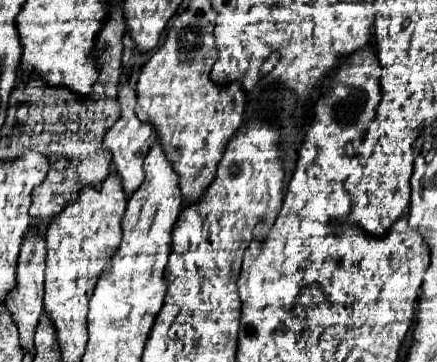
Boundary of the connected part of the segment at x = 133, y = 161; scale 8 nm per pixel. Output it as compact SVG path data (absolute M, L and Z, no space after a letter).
M122 84L118 90L118 102L120 102L120 118L116 120L116 124L106 132L104 136L104 150L112 154L112 164L114 170L118 172L118 176L122 178L122 188L126 198L130 198L130 194L134 194L140 188L140 182L144 180L144 168L142 162L148 154L148 150L152 148L152 140L154 140L154 130L150 124L140 122L134 114L134 106L136 106L136 92L134 88L130 88L130 84Z

